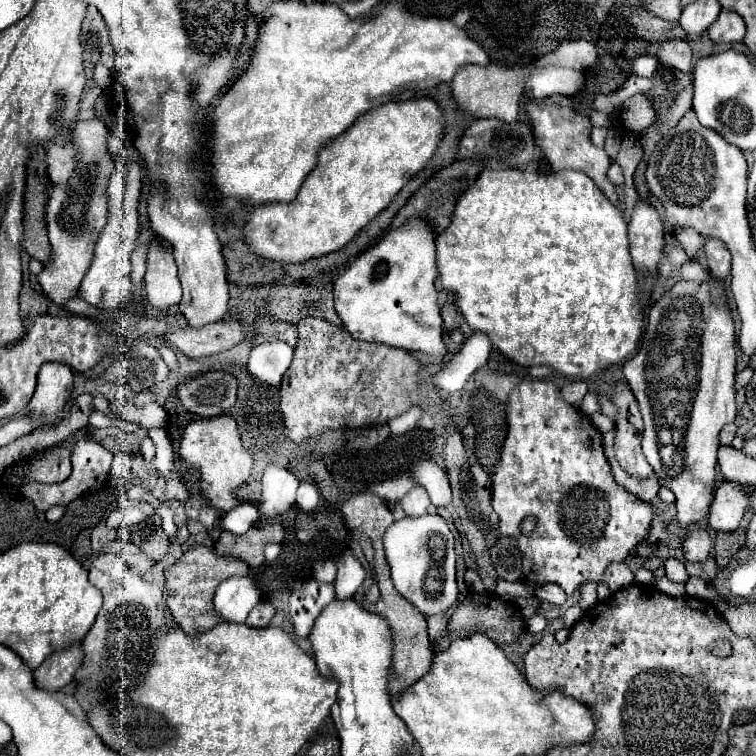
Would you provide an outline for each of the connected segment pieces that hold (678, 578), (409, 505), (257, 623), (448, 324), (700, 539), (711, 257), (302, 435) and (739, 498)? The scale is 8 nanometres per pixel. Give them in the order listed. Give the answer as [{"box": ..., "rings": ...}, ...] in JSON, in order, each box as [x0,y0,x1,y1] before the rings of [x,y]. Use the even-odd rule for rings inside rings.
[{"box":[664,559,688,583],"rings":[[[666,559],[664,561],[664,569],[666,569],[666,577],[670,581],[674,581],[674,583],[686,583],[688,581],[686,567],[678,559]]]},{"box":[400,485,430,517],"rings":[[[416,485],[414,489],[410,489],[402,501],[400,501],[404,513],[408,517],[420,517],[420,515],[426,515],[428,513],[428,505],[430,505],[430,499],[428,499],[428,493],[426,489],[422,489],[420,485]]]},{"box":[246,599,276,627],"rings":[[[264,599],[264,601],[260,601],[260,603],[250,611],[250,615],[248,615],[248,619],[246,619],[246,625],[250,625],[250,627],[266,627],[266,625],[270,623],[274,611],[276,611],[274,605]]]},{"box":[442,307,462,331],"rings":[[[446,307],[444,313],[442,313],[442,319],[444,319],[444,327],[446,327],[448,331],[458,329],[460,323],[462,323],[462,315],[460,315],[454,307]]]},{"box":[682,527,712,563],"rings":[[[704,527],[692,529],[682,545],[682,551],[686,563],[704,563],[712,551],[712,539],[708,535],[708,529]]]},{"box":[704,239,730,281],"rings":[[[708,239],[704,245],[704,253],[712,277],[726,281],[730,275],[730,251],[726,249],[726,245],[722,245],[722,241],[718,239]]]},{"box":[280,317,442,443],"rings":[[[302,317],[296,327],[298,345],[280,385],[284,425],[294,443],[302,443],[326,431],[384,425],[412,405],[442,403],[438,389],[430,381],[422,381],[420,361],[406,349],[356,341],[346,329],[318,317]],[[364,369],[372,369],[378,375],[374,385],[364,385],[358,379]]]},{"box":[708,481,750,531],"rings":[[[722,481],[722,485],[714,493],[714,501],[710,507],[708,523],[716,531],[734,531],[738,529],[746,509],[750,505],[748,493],[742,485],[734,481]]]}]

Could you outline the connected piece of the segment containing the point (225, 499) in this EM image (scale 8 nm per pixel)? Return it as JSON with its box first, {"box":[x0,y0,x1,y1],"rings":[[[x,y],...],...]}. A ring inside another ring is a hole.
{"box":[178,415,252,511],"rings":[[[230,415],[190,421],[188,427],[184,429],[184,435],[178,447],[178,459],[188,469],[200,471],[202,495],[206,495],[208,503],[220,511],[232,509],[232,489],[244,483],[252,469],[252,457],[248,451],[244,451],[236,421]]]}

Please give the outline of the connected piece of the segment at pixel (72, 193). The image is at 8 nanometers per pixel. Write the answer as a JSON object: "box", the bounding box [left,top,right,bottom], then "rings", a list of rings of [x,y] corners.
{"box":[38,119,112,307],"rings":[[[98,119],[78,121],[76,129],[74,129],[74,141],[76,141],[76,147],[80,149],[82,157],[78,159],[78,169],[70,177],[70,185],[66,185],[66,189],[54,189],[50,193],[50,201],[46,207],[46,229],[48,229],[48,239],[50,239],[52,251],[50,251],[50,261],[44,263],[44,269],[38,275],[38,283],[42,285],[44,293],[58,307],[66,307],[66,303],[78,293],[78,287],[80,287],[86,271],[90,269],[96,239],[106,225],[106,195],[104,193],[108,189],[108,181],[110,181],[110,173],[112,173],[112,165],[108,163],[108,159],[112,159],[112,155],[106,145],[106,127],[102,121],[98,121]]]}

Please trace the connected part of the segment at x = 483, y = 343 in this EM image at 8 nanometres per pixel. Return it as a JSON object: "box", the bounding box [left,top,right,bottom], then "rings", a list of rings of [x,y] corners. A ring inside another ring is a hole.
{"box":[432,333,490,393],"rings":[[[474,333],[462,343],[460,353],[432,377],[432,383],[438,389],[446,389],[448,393],[460,391],[466,385],[468,377],[488,361],[490,349],[490,339],[484,333]]]}

